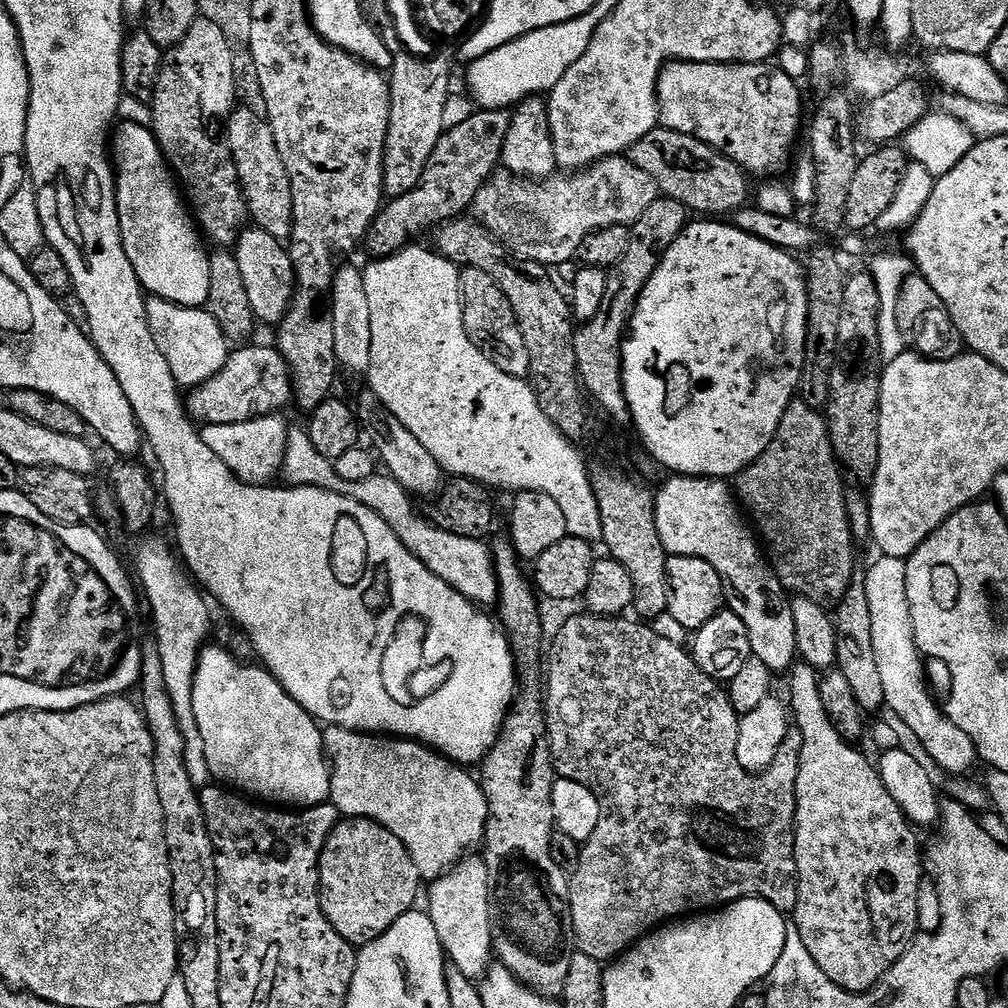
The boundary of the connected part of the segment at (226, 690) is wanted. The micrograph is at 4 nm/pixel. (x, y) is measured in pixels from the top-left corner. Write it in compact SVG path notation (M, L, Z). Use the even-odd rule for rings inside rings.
M221 646L213 647L201 651L194 674L194 718L198 722L198 734L202 734L209 777L224 786L237 784L244 788L240 790L245 797L268 806L299 810L325 803L330 797L332 774L324 754L321 725L286 694L267 668L256 662L236 660Z

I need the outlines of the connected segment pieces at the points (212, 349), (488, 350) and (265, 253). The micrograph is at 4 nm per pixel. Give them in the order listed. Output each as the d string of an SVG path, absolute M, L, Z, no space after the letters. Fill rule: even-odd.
M149 299L146 303L146 319L162 358L170 365L181 389L191 390L202 382L214 378L222 366L226 366L230 355L230 342L218 322L204 308L187 308L181 304L171 304L168 300Z
M465 267L460 274L460 297L464 303L464 325L470 342L478 346L478 350L498 366L498 370L511 376L527 377L530 354L526 342L522 342L518 318L514 318L514 310L498 282L494 282L490 274L482 274L482 270Z
M248 226L241 231L234 245L234 255L257 321L261 325L279 325L280 319L285 316L292 304L292 293L296 287L296 275L287 247L260 228Z

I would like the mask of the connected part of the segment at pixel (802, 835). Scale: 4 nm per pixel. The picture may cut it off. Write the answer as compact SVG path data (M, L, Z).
M797 662L792 665L787 673L788 688L792 691L792 704L790 700L790 716L795 727L802 730L802 754L800 755L800 765L798 766L798 786L796 787L796 885L798 886L798 902L794 913L794 926L798 934L802 934L802 943L806 945L806 950L810 950L810 958L842 990L859 994L868 992L875 984L880 983L880 979L902 958L902 954L912 945L912 941L918 935L918 886L922 879L920 864L922 868L922 848L920 852L920 840L916 837L917 829L904 817L903 810L890 798L890 790L882 782L877 765L872 764L859 752L855 743L846 741L842 734L830 722L830 716L826 714L826 706L822 702L820 693L820 676L817 669L810 665Z

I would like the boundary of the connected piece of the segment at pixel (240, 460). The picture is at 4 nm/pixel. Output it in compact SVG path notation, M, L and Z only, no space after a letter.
M279 415L260 416L242 423L203 425L200 437L244 484L267 485L281 471L289 427Z

